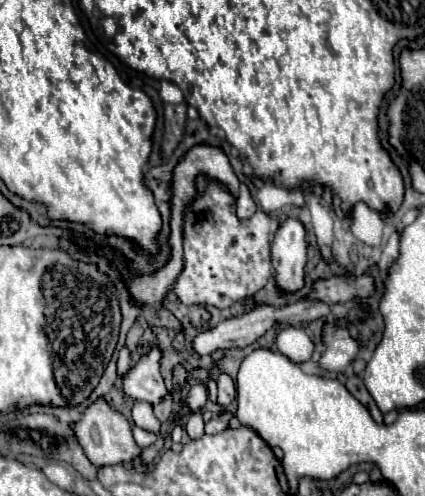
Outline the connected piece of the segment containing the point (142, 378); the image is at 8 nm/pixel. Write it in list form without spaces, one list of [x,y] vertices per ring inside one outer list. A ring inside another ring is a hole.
[[[152,345],[138,359],[138,363],[120,377],[122,393],[132,399],[158,403],[168,393],[168,389],[164,387],[164,379],[160,375],[160,359],[162,359],[162,349],[158,345]]]

